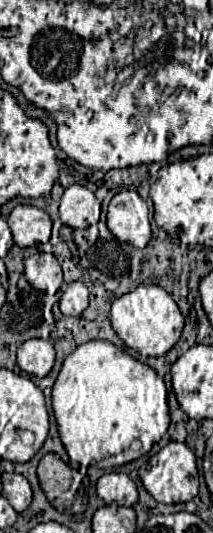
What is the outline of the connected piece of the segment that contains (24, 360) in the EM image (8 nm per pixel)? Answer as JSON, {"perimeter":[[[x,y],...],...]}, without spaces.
{"perimeter":[[[26,340],[18,346],[18,366],[30,376],[44,378],[54,366],[54,346],[48,340]]]}

